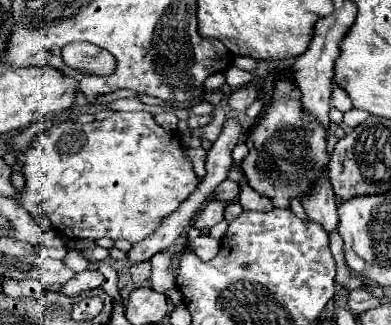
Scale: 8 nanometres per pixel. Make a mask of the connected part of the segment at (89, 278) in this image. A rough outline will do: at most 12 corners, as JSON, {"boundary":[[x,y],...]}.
{"boundary":[[96,270],[78,272],[58,292],[76,296],[98,288],[104,276]]}

